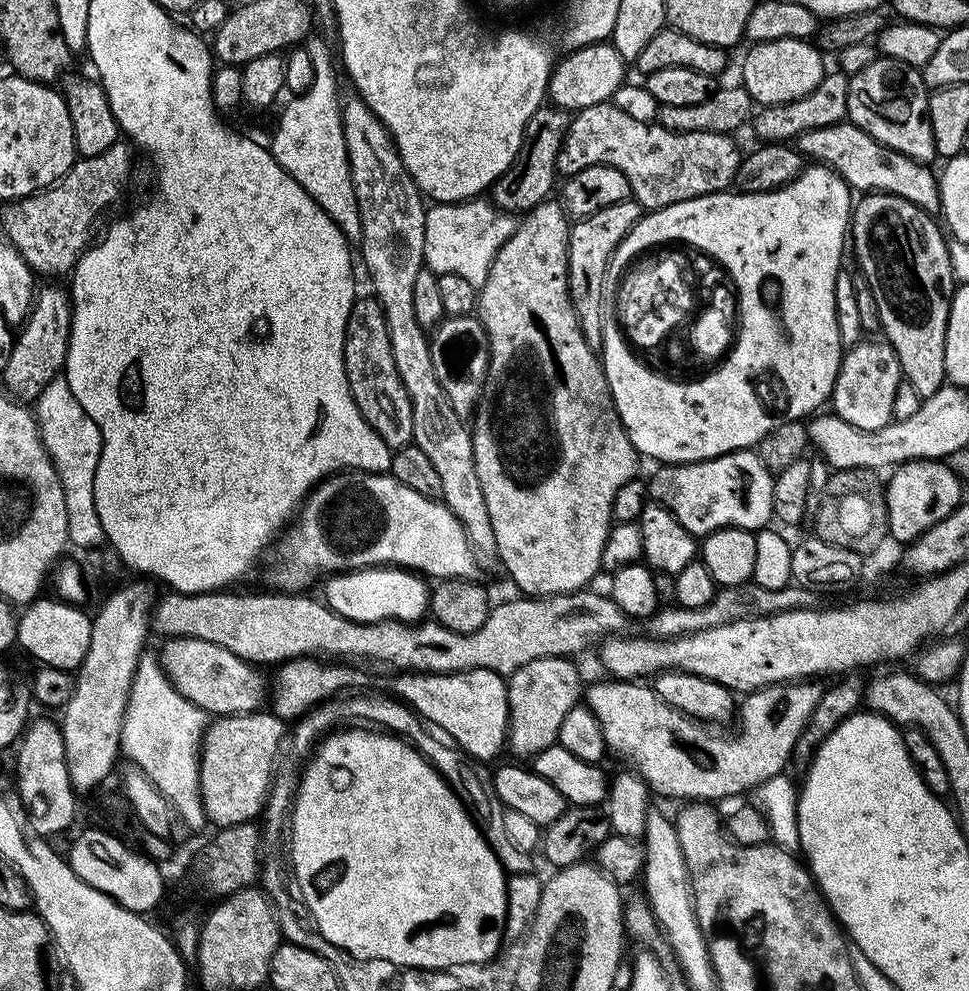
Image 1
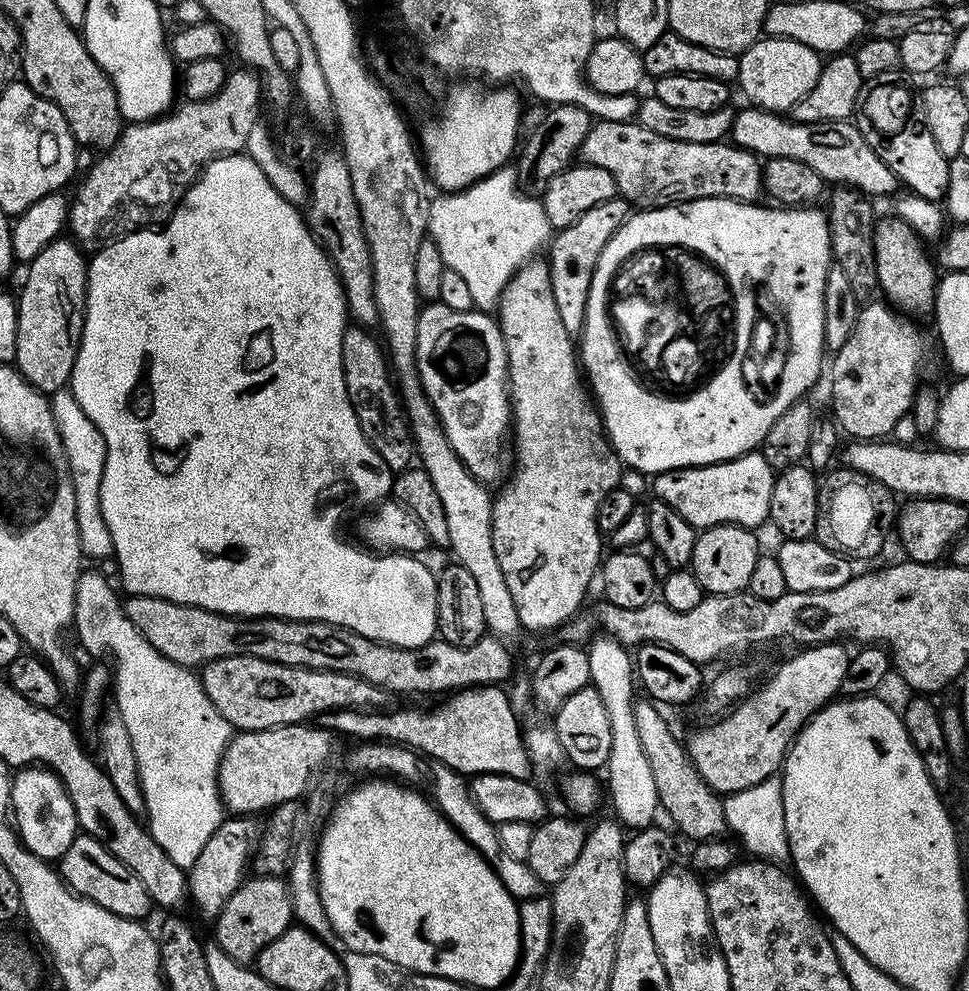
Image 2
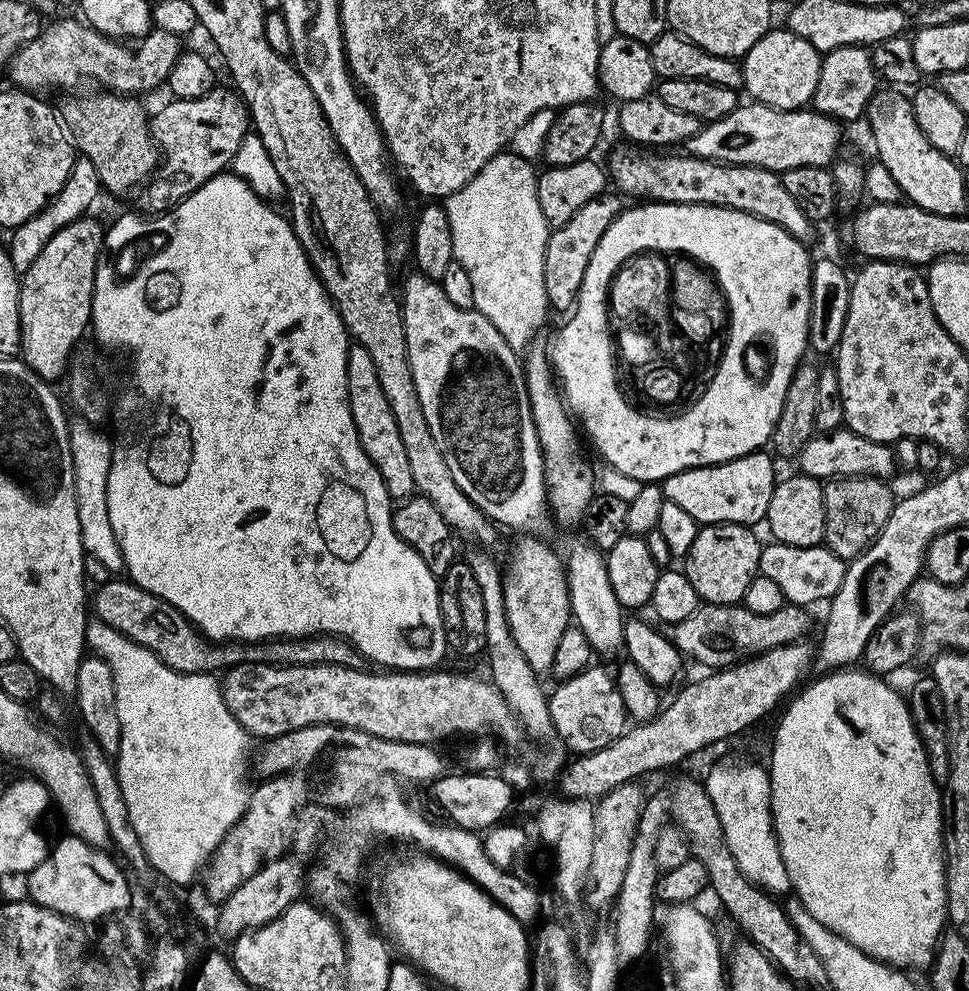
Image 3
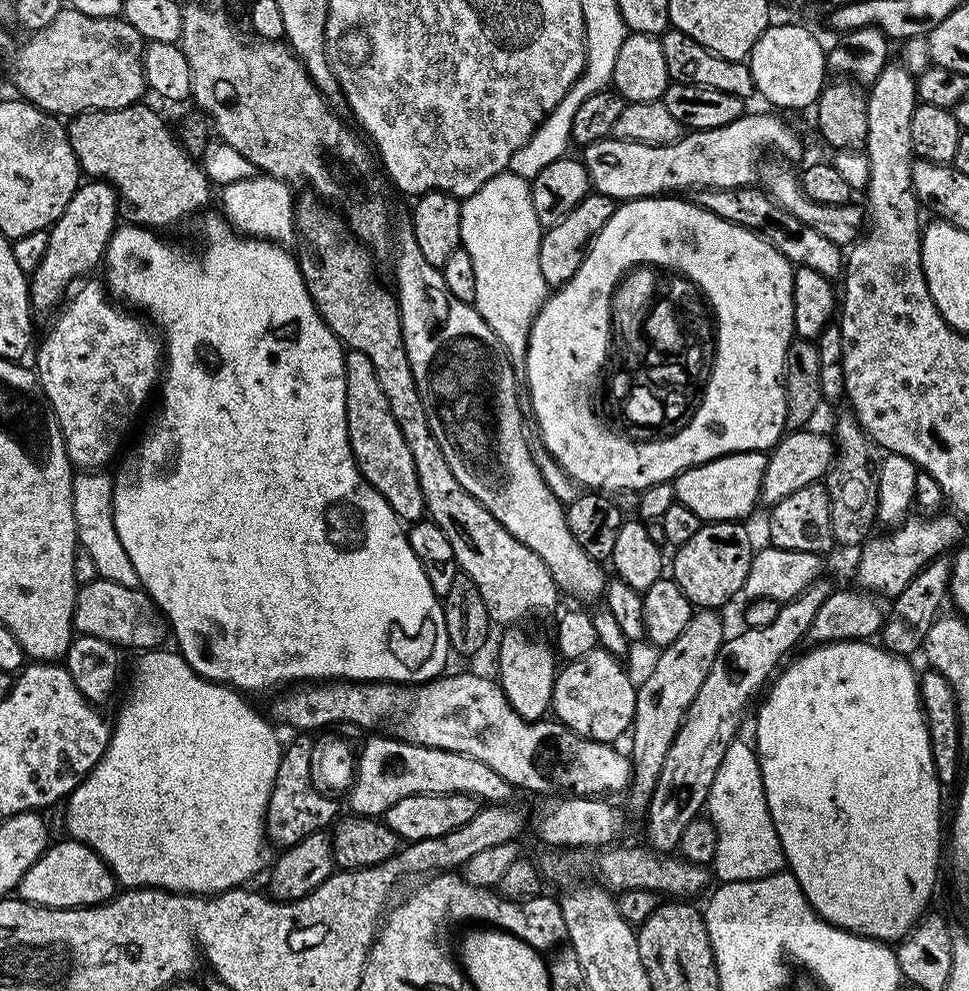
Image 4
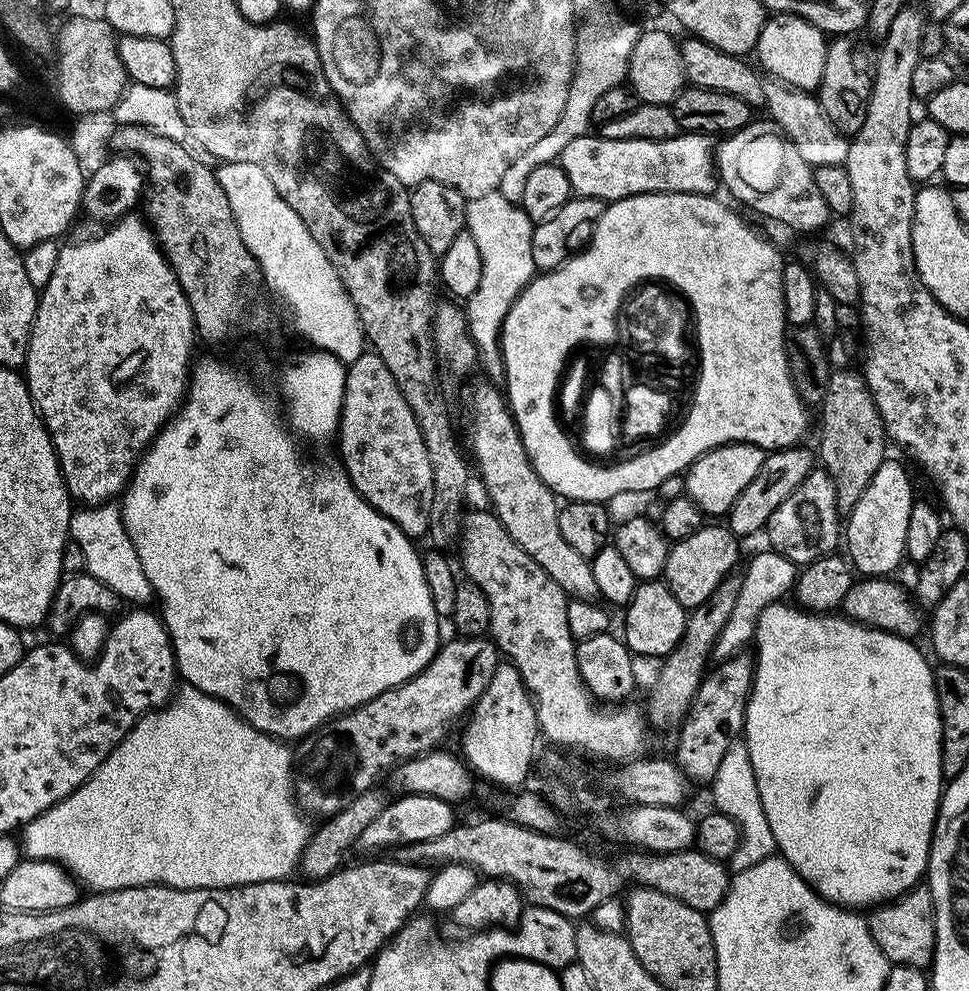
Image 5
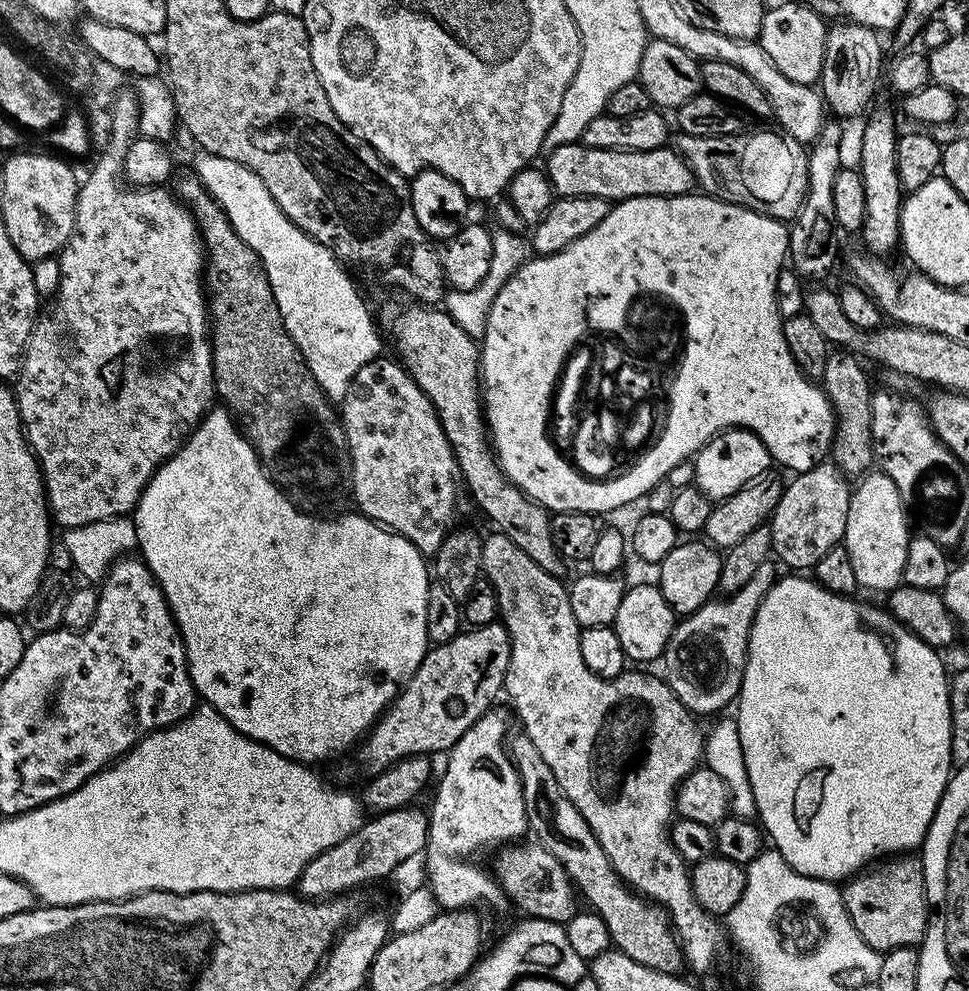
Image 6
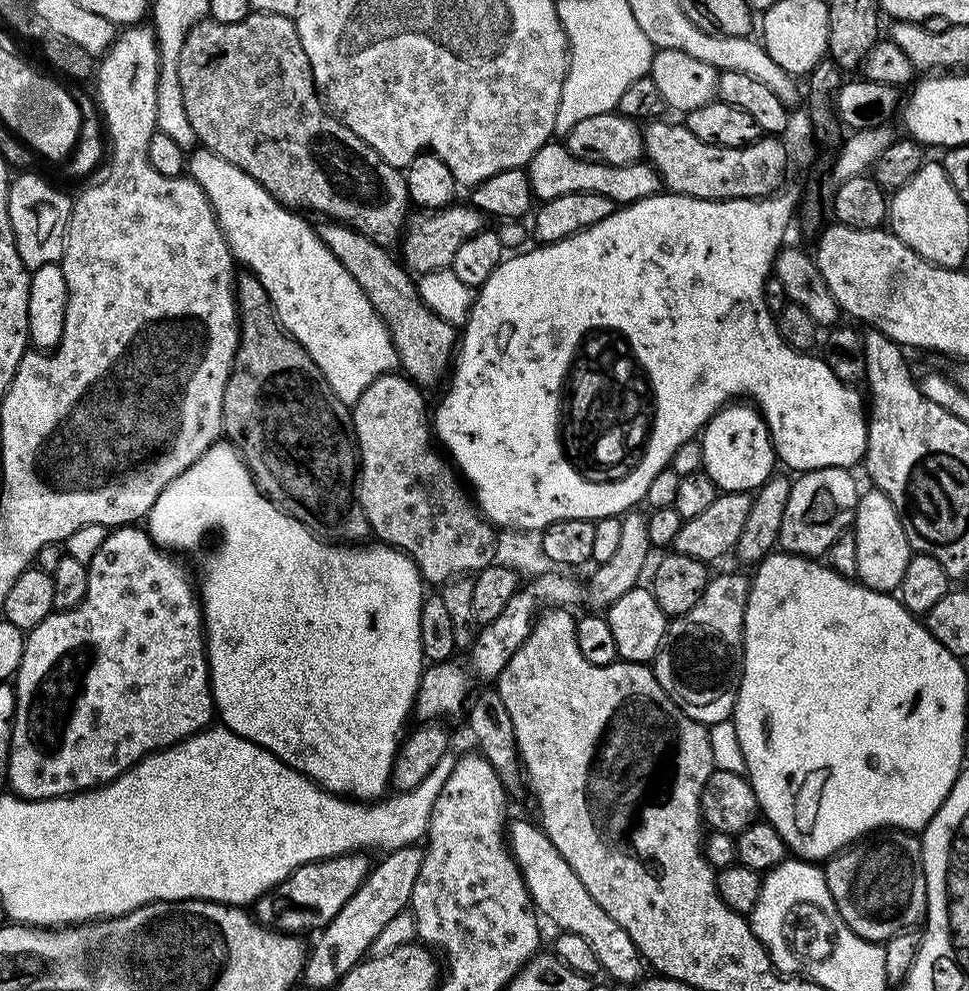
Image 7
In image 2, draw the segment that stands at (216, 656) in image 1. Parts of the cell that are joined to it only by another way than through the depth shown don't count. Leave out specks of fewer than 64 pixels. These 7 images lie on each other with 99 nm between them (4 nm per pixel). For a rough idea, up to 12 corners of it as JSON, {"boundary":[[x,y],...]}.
{"boundary":[[253,656],[203,665],[206,698],[257,732],[376,710],[357,676]]}

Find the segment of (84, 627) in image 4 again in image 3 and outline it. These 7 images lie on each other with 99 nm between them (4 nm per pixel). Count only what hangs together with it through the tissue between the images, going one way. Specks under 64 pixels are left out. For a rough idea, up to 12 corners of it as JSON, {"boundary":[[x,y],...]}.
{"boundary":[[127,578],[91,597],[95,619],[170,670],[235,664],[341,664],[356,647],[321,634],[263,642],[206,639],[170,602]]}

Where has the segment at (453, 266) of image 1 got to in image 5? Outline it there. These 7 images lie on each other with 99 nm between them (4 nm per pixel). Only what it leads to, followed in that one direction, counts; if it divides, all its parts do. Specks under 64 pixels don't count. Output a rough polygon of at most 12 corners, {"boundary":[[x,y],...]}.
{"boundary":[[499,190],[467,201],[482,282],[466,301],[487,379],[504,382],[500,331],[536,272],[532,219]]}

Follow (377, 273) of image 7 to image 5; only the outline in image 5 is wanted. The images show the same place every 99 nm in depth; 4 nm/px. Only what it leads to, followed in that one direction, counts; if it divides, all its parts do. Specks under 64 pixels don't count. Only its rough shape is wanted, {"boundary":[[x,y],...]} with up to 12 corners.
{"boundary":[[505,393],[468,400],[466,448],[506,534],[562,586],[595,601],[592,561],[558,530]]}

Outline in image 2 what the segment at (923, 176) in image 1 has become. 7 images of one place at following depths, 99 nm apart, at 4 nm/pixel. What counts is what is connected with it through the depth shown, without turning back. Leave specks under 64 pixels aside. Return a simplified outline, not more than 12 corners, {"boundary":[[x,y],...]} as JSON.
{"boundary":[[755,106],[730,140],[798,158],[829,185],[891,197],[896,176],[855,123],[803,124]]}

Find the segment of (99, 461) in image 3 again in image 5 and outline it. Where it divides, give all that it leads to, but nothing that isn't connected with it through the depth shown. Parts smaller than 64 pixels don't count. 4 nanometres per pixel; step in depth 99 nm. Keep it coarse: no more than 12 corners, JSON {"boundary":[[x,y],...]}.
{"boundary":[[115,503],[77,507],[68,534],[83,571],[121,601],[153,599]]}

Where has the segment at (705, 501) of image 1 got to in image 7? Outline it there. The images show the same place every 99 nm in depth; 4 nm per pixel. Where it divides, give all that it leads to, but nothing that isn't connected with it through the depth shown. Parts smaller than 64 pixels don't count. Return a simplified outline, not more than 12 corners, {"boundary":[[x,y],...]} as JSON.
{"boundary":[[729,402],[699,433],[720,492],[755,493],[776,451],[760,411]]}

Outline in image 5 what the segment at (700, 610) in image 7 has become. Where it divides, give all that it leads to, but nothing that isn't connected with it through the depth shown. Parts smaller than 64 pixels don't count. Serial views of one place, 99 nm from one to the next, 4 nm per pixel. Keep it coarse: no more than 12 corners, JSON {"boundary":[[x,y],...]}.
{"boundary":[[771,550],[742,572],[742,590],[715,655],[753,643],[766,606],[796,586],[798,565]]}

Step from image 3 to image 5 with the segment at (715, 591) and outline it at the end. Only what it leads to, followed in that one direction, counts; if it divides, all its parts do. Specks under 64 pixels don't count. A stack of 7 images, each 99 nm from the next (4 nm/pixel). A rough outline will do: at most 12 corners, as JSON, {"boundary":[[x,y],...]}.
{"boundary":[[720,522],[668,549],[662,577],[686,610],[733,575],[738,537]]}

